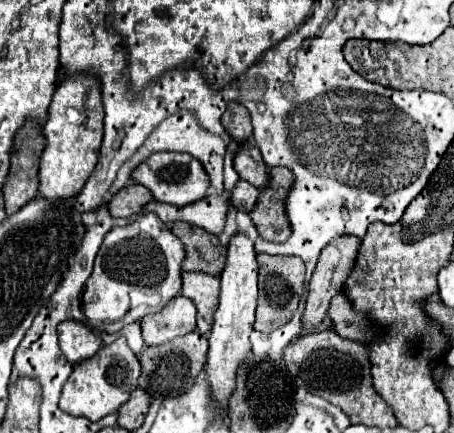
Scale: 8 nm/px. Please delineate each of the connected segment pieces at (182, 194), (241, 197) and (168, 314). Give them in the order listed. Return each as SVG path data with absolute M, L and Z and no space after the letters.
M154 152L150 154L138 168L132 172L132 180L136 184L146 186L154 200L166 202L166 204L176 204L176 206L186 206L190 202L196 202L204 196L208 188L208 176L202 168L202 164L192 158L190 154L180 154L180 152Z
M238 180L236 186L234 186L234 192L230 196L232 204L238 208L238 210L244 210L244 212L250 212L258 200L258 194L260 190L254 188L250 182L246 180Z
M176 296L162 312L142 318L142 336L146 346L168 342L196 330L196 306L184 296Z

